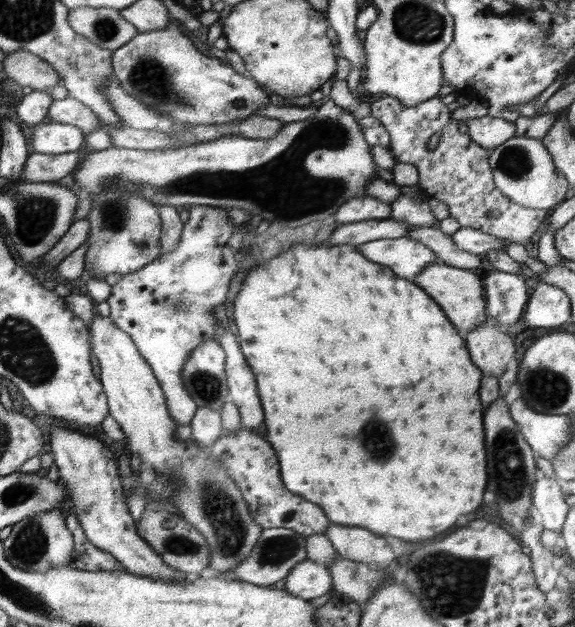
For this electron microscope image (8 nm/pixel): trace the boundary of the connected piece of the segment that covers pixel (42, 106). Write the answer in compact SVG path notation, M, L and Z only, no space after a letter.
M28 90L18 101L16 115L22 119L25 127L39 125L47 120L54 99L45 90Z

